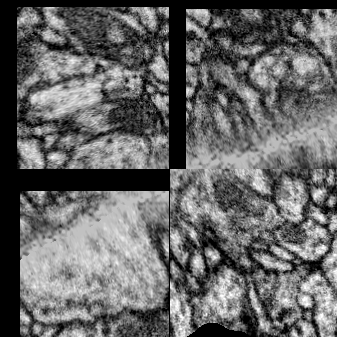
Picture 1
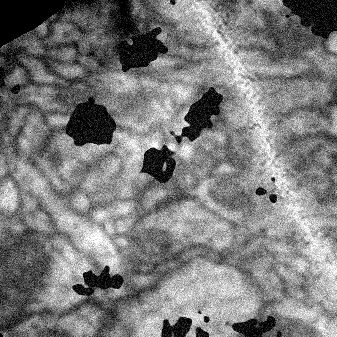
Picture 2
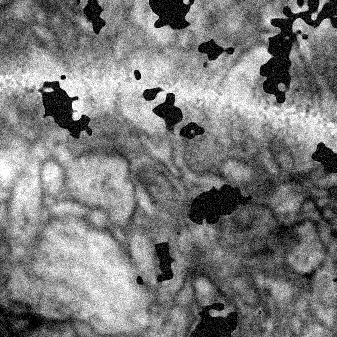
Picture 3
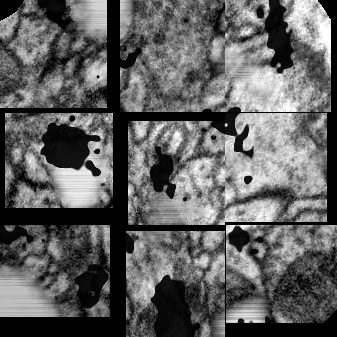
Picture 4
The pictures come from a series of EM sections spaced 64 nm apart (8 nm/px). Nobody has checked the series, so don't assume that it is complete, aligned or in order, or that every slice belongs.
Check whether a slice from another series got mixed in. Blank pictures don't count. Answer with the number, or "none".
none

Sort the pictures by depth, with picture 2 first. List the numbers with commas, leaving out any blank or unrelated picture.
2, 1, 3, 4

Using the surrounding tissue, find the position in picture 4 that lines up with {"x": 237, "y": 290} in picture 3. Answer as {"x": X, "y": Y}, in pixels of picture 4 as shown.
{"x": 202, "y": 22}

